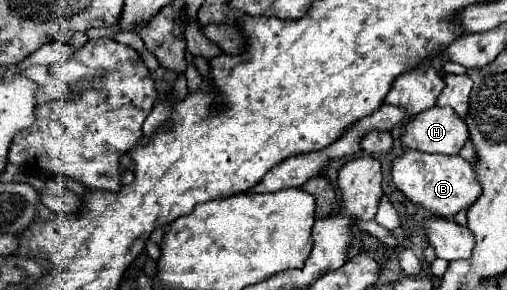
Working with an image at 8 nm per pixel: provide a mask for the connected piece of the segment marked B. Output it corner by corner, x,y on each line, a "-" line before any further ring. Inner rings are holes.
406,149
392,163
392,183
412,201
440,217
454,217
460,209
470,207
482,193
476,171
460,155
430,155
418,149

